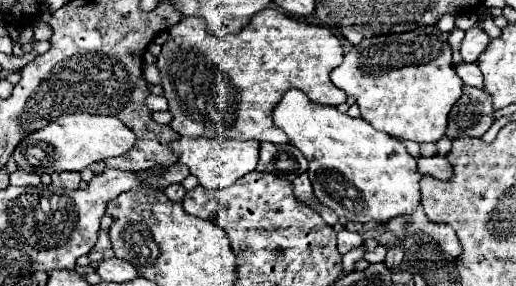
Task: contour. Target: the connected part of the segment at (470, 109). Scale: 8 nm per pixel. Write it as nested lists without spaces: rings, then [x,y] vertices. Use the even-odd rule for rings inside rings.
[[[463,85],[463,95],[449,115],[447,137],[457,139],[463,131],[467,137],[481,137],[493,123],[491,95],[485,89]]]

